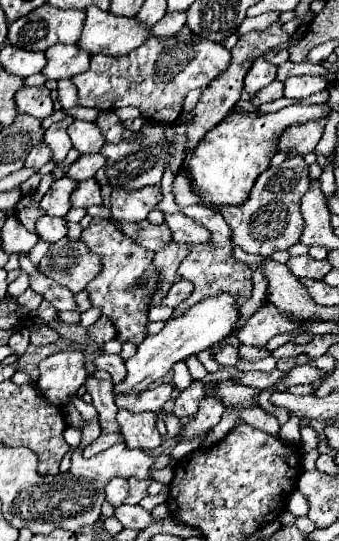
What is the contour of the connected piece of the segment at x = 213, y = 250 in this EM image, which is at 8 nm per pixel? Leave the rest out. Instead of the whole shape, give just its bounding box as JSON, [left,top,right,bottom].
[155,167,254,319]

